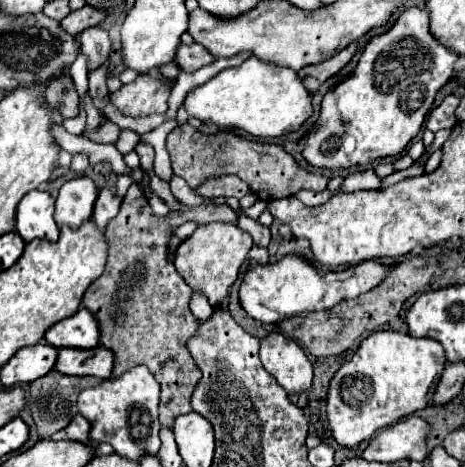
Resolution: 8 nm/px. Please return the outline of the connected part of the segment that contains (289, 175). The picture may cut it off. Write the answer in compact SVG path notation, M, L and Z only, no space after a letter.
M190 123L176 127L168 139L166 148L170 155L173 173L182 177L192 189L200 187L210 177L238 175L262 201L272 201L289 197L302 191L322 191L328 185L328 177L310 175L300 169L292 155L288 155L280 145L268 145L258 141L246 141L234 133L220 131L218 135L202 135Z

